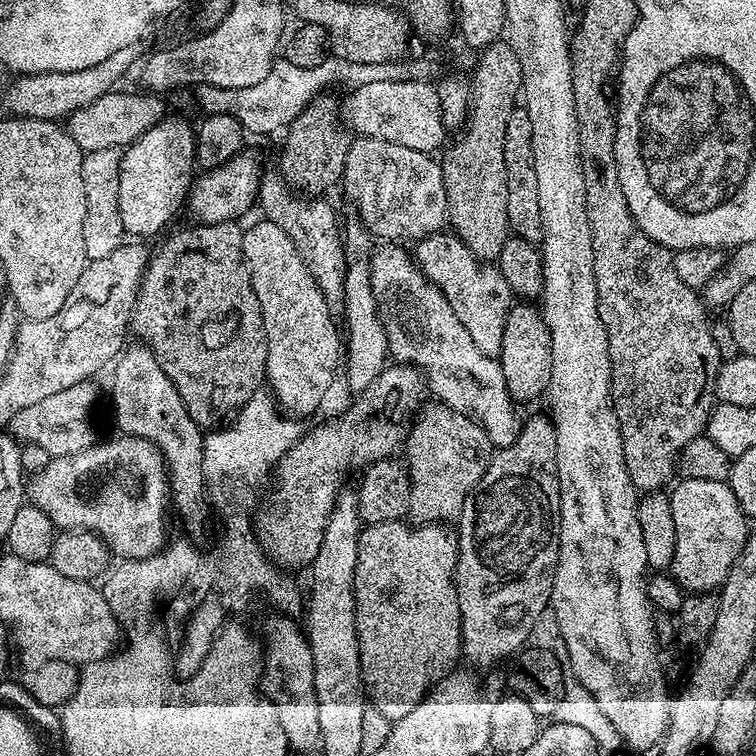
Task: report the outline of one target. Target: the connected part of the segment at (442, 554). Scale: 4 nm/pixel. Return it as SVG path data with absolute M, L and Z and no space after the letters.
M391 520L360 529L358 562L354 566L360 676L371 707L382 710L382 714L393 722L406 718L406 714L410 714L434 685L462 660L460 607L455 581L458 536L455 531L447 532L444 528L447 527L440 522L413 526L404 520Z

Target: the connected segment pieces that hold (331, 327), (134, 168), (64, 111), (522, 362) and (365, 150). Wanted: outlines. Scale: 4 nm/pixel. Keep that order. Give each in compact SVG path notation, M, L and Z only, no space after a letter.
M263 218L257 220L257 224L243 229L242 250L266 330L266 384L285 413L305 418L323 402L324 395L331 390L336 376L338 380L342 368L342 332L338 324L336 329L336 324L332 321L333 309L329 308L322 290L318 290L318 282L314 282L310 270L306 270L306 262L302 262L302 254L298 254L294 242L290 242L290 234L286 234L282 226L274 226L274 222Z
M173 114L166 115L125 147L118 174L118 210L122 210L125 233L132 238L159 237L175 218L176 211L185 207L188 190L194 179L192 168L196 167L196 134L193 125L188 125Z
M143 43L122 46L122 50L114 50L98 66L90 66L86 70L73 72L36 72L33 76L17 75L16 80L4 92L5 113L12 116L29 116L35 120L63 121L72 112L81 110L107 92L113 91L116 84L145 55Z
M513 303L505 318L498 359L502 366L502 378L506 378L506 386L513 400L523 402L523 400L532 400L535 396L543 397L547 393L552 361L552 339L544 321L544 313L535 303Z
M373 136L353 139L350 154L346 158L342 189L352 199L354 207L360 211L359 219L373 237L384 242L417 242L421 238L439 233L448 224L448 198L444 172L439 159L427 152L410 150L394 142L376 140Z

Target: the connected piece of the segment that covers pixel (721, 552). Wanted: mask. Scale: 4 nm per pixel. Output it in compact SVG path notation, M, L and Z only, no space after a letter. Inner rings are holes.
M706 478L680 482L676 493L672 492L670 497L677 530L674 567L670 575L685 593L694 594L699 590L706 594L715 593L723 585L726 574L730 574L730 566L742 547L740 520L745 515L738 506L738 498L732 497L732 488L727 482Z

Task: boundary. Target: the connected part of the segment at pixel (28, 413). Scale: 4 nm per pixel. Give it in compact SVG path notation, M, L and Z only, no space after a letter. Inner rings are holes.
M83 380L78 382L78 386L70 386L70 390L50 394L50 398L42 398L42 402L26 406L26 410L18 410L12 416L11 435L24 444L42 446L42 450L46 450L49 457L86 450L94 442L92 436L92 407L96 404L94 385L92 380Z

